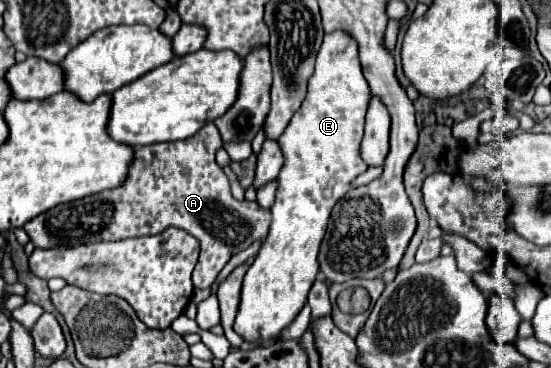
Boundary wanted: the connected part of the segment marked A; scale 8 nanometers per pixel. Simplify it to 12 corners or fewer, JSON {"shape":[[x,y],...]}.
{"shape":[[214,123],[136,149],[126,183],[24,225],[40,249],[186,229],[210,289],[264,239]]}

